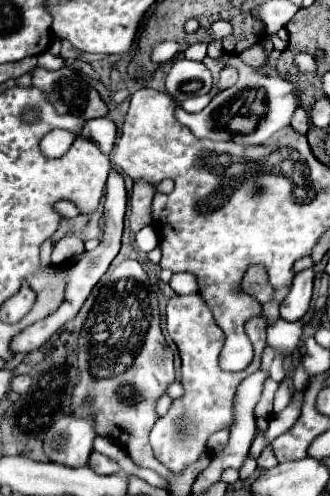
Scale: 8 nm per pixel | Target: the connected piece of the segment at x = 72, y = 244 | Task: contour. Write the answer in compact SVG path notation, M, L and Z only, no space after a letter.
M65 235L61 241L55 243L51 263L55 263L55 265L57 263L67 263L67 261L75 259L81 253L83 253L83 241L77 239L75 235Z

